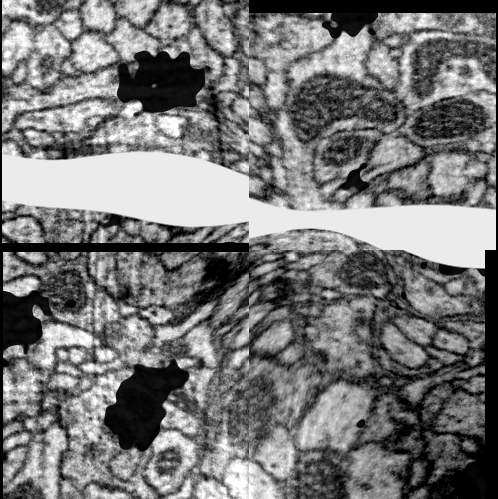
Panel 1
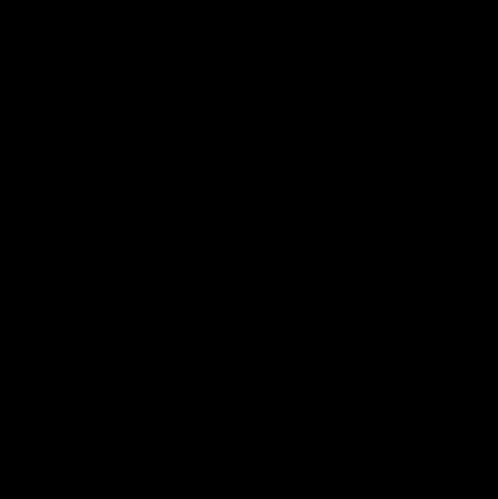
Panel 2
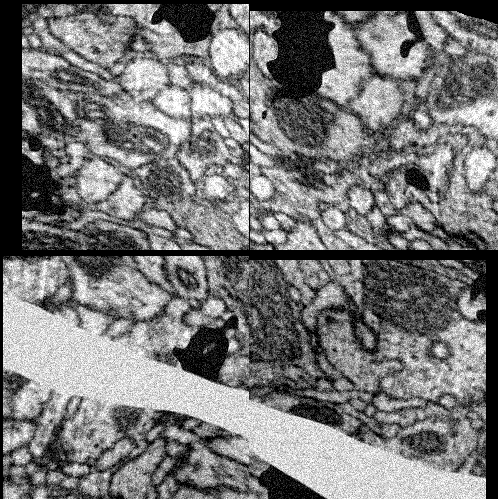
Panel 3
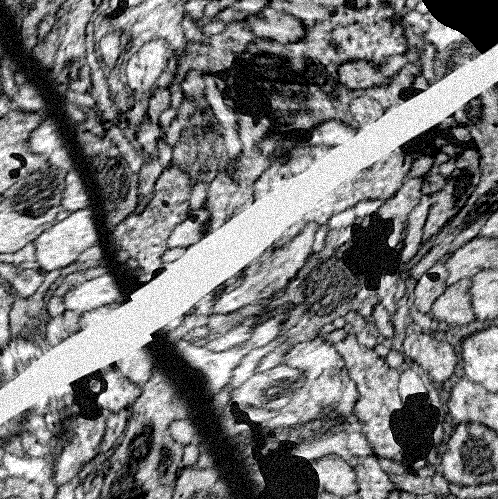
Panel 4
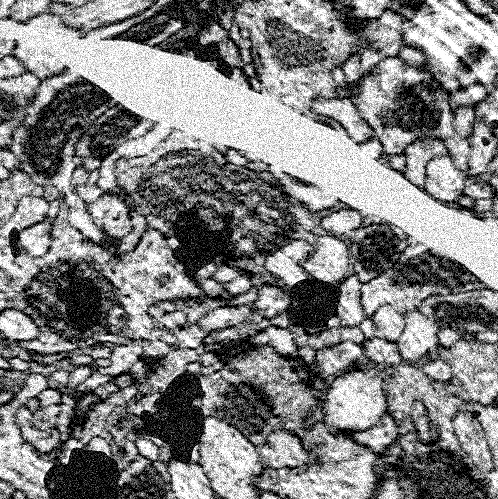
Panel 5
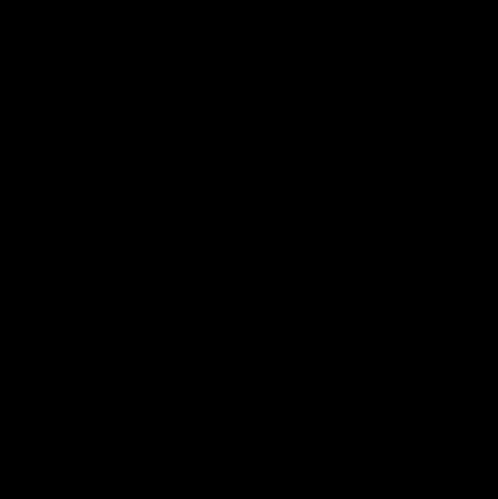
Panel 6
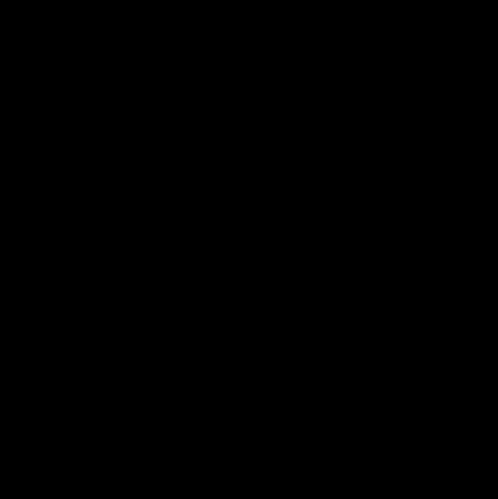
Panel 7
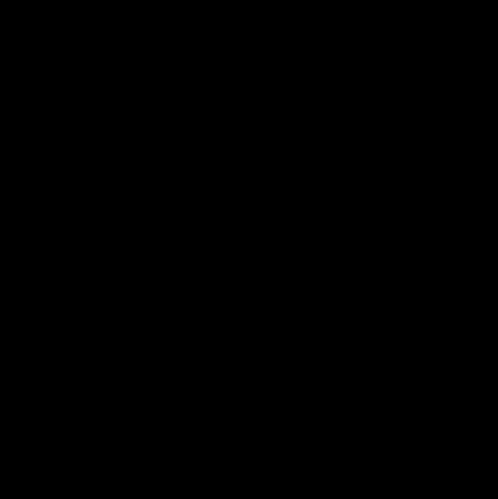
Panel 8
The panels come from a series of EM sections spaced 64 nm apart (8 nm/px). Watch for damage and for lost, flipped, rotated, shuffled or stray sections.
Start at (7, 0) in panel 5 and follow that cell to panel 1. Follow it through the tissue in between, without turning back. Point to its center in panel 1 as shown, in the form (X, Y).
(15, 46)

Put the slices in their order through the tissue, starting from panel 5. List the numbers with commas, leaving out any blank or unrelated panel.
5, 3, 4, 1

